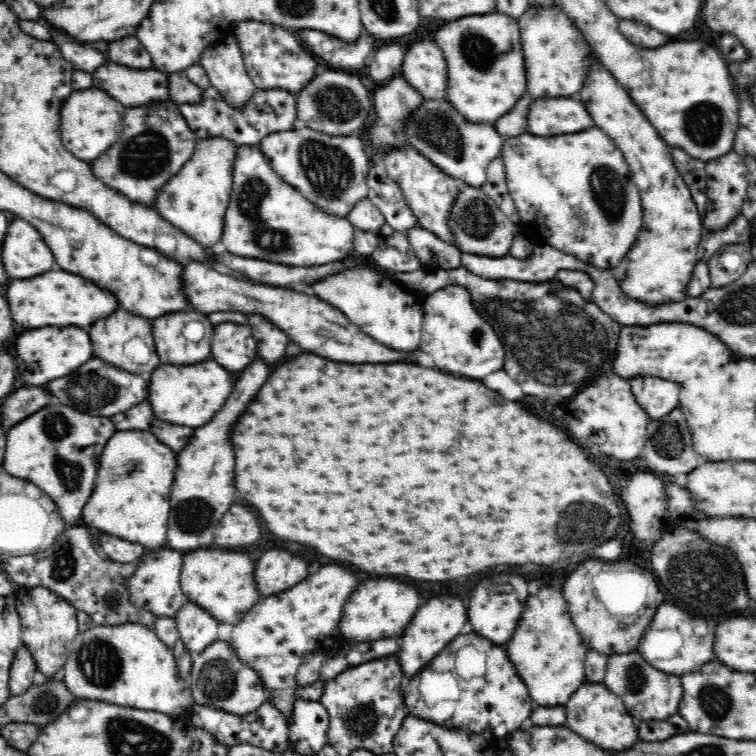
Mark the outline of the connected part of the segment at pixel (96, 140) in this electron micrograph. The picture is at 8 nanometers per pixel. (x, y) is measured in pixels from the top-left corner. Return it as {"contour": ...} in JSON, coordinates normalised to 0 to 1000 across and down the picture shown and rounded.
{"contour":[[[124,114],[95,122],[79,147],[78,173],[86,197],[98,201],[98,206],[115,216],[127,212],[161,177],[163,156],[164,140],[146,130],[140,122],[135,122],[135,118],[130,119],[130,115]]]}

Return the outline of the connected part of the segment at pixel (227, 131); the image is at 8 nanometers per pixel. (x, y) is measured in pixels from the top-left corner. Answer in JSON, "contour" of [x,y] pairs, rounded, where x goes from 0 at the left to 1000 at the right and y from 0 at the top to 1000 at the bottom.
{"contour":[[[279,114],[267,122],[267,135],[259,135],[259,138],[243,135],[234,142],[262,184],[294,180],[312,193],[343,190],[357,176],[373,175],[394,167],[392,128],[389,123],[369,116],[339,118],[331,132],[312,144],[294,131],[287,116]]]}

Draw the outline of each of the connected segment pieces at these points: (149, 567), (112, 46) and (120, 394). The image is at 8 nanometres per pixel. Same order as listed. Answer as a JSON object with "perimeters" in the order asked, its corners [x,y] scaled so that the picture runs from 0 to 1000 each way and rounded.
{"perimeters":[[[[220,725],[190,733],[181,742],[180,754],[165,767],[172,794],[188,807],[200,810],[208,817],[231,817],[241,804],[243,784],[239,779],[238,761],[242,747],[242,730]]],[[[179,46],[143,57],[140,74],[153,82],[177,91],[194,91],[202,87],[198,70],[189,62]]],[[[122,474],[108,487],[98,489],[93,497],[69,503],[61,513],[69,524],[79,529],[79,534],[108,542],[119,550],[144,552],[164,545],[194,526],[197,511],[190,503],[196,503],[193,496],[180,497],[161,487],[140,481],[132,474]]]]}

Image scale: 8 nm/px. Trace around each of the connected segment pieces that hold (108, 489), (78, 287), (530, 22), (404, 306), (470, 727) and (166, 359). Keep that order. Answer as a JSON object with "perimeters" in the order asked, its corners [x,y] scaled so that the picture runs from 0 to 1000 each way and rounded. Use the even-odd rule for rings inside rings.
{"perimeters":[[[[152,571],[131,603],[127,643],[104,692],[119,696],[126,705],[155,709],[193,725],[217,725],[231,619],[233,598],[200,571]]],[[[85,357],[61,360],[40,370],[16,370],[8,381],[8,397],[13,402],[19,423],[34,434],[119,431],[156,407],[156,399],[151,392],[146,392],[146,386],[138,386],[119,370],[111,370],[108,365],[98,365]]],[[[704,4],[685,25],[689,48],[689,65],[696,82],[696,124],[685,138],[652,163],[653,169],[669,183],[696,177],[696,151],[701,138],[712,130],[757,127],[772,111],[776,95],[783,91],[783,66],[769,40],[759,28],[738,8],[714,11]]],[[[480,349],[480,352],[468,357],[468,351],[462,353],[444,365],[431,365],[429,370],[418,373],[410,378],[418,392],[426,397],[444,405],[452,410],[466,429],[476,431],[479,439],[489,442],[508,458],[516,458],[521,463],[532,466],[545,466],[556,458],[556,439],[558,439],[558,405],[545,394],[538,384],[525,374],[520,374],[515,368],[503,364],[501,354],[492,349]]],[[[608,839],[566,881],[571,886],[595,888],[606,899],[606,910],[569,910],[569,905],[554,905],[553,892],[542,894],[532,910],[534,931],[542,938],[542,946],[563,950],[587,963],[610,963],[616,968],[636,971],[639,976],[652,981],[672,974],[698,956],[708,935],[701,926],[701,918],[690,897],[680,886],[677,876],[672,873],[669,862],[661,854],[651,852],[648,847],[632,839]],[[619,852],[624,852],[630,860],[638,860],[638,868],[643,868],[643,889],[638,899],[616,899],[616,894],[603,894],[606,860]]],[[[228,413],[201,426],[201,442],[214,481],[259,481],[278,471],[278,447],[283,431],[265,413]],[[262,423],[272,431],[272,444],[265,452],[251,452],[241,444],[241,434]]]]}

